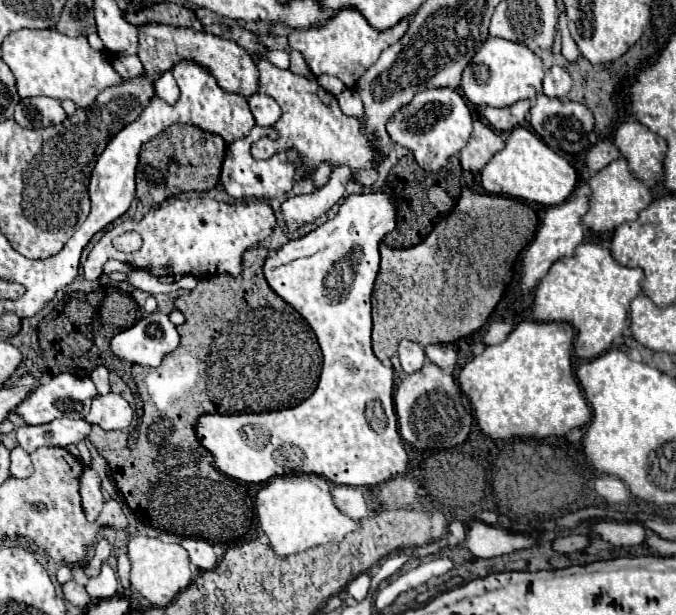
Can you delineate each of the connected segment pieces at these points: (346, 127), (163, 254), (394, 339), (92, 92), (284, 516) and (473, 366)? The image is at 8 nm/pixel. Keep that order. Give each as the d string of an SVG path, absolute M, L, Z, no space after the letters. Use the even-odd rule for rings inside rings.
M258 59L256 67L260 73L260 91L270 95L282 107L282 117L276 123L278 137L264 137L256 141L252 145L252 157L270 159L282 149L294 149L300 155L306 177L310 177L322 163L328 163L332 169L348 165L352 169L350 179L360 187L370 189L378 179L378 161L382 155L374 147L374 141L362 133L360 119L344 115L338 107L338 99L318 83L294 75L288 69L278 69L264 59Z
M210 197L196 199L178 199L166 207L150 209L140 221L126 219L120 225L108 229L102 239L92 247L84 263L84 277L96 281L102 273L102 265L110 259L126 261L138 271L148 271L154 277L162 275L240 275L242 273L242 255L252 245L264 241L276 227L274 209L266 201L238 201L238 203L220 203ZM138 231L144 239L144 245L134 253L120 253L112 247L112 237Z
M464 189L458 205L420 245L410 249L390 249L380 243L380 271L372 293L372 349L376 357L386 363L392 355L396 355L402 339L410 339L420 345L436 345L454 343L480 331L512 283L518 257L534 239L536 229L538 217L528 203Z
M20 29L2 43L2 61L12 69L22 99L46 95L58 101L72 99L76 107L90 107L100 91L122 83L122 77L112 69L112 57L106 55L110 53L94 51L86 37L68 37L56 29Z
M284 475L274 477L256 495L256 511L260 529L268 535L274 553L286 557L302 553L314 545L342 541L348 533L358 531L360 521L338 511L332 495L332 483L320 475Z
M524 321L520 323L506 341L490 345L474 361L466 363L460 371L460 387L470 397L474 415L482 433L492 439L512 439L512 437L562 437L576 427L590 423L592 413L584 399L584 393L572 373L572 341L574 327L570 323L540 323Z

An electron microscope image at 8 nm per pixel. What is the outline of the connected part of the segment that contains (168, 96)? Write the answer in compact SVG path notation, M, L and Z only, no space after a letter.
M170 71L164 73L164 75L154 83L154 89L156 89L156 95L158 95L160 99L164 99L166 103L176 103L176 101L178 101L180 91L178 91L178 85L176 85L176 81L174 81L174 77L172 77Z

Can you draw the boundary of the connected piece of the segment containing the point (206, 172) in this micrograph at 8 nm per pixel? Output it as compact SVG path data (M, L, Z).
M172 125L140 149L136 171L136 195L146 207L156 207L162 201L184 191L210 191L220 179L226 141L220 135L200 131L192 125Z

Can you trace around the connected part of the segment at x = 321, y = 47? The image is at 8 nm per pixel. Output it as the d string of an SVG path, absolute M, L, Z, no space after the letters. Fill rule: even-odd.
M356 9L338 11L324 27L312 27L302 31L292 31L288 35L288 45L292 51L300 51L304 55L306 65L318 77L322 73L338 77L348 89L356 89L358 77L362 77L370 65L374 65L384 49L394 45L408 29L408 19L402 19L396 27L388 31L376 31L368 25L368 21Z

